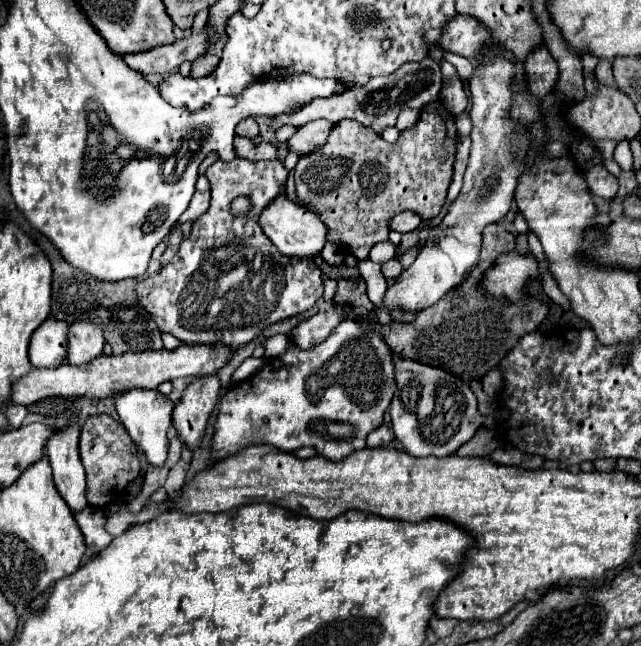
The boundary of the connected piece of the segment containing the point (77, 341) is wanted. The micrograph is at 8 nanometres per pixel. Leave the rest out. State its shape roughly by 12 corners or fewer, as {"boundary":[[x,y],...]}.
{"boundary":[[92,322],[68,332],[68,362],[90,364],[104,348]]}

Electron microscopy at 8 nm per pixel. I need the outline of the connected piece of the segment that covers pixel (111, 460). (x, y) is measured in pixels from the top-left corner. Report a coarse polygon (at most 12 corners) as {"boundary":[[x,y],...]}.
{"boundary":[[92,416],[80,430],[90,506],[110,504],[138,478],[122,424]]}

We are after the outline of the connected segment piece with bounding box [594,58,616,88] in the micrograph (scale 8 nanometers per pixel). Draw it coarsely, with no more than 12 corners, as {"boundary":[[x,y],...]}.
{"boundary":[[600,58],[594,74],[598,80],[616,88],[612,64]]}

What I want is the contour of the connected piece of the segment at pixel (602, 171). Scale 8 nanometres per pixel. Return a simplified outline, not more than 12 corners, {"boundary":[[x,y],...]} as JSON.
{"boundary":[[596,164],[584,170],[592,194],[612,200],[618,180]]}

